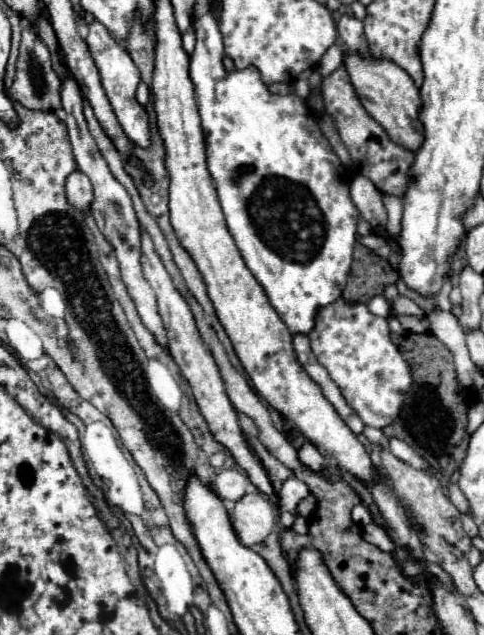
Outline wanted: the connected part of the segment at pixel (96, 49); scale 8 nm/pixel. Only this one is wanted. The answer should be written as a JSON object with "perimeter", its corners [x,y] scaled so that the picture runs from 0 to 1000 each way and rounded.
{"perimeter":[[[190,35],[182,38],[182,57],[178,57],[178,69],[186,79],[186,88],[194,91],[198,107],[207,110],[207,126],[211,135],[219,142],[219,151],[231,164],[231,173],[256,205],[256,211],[285,230],[306,230],[306,180],[298,176],[298,170],[285,164],[281,157],[281,135],[289,129],[289,113],[285,104],[277,101],[277,94],[269,91],[269,85],[260,82],[260,76],[207,38],[207,35]]]}

